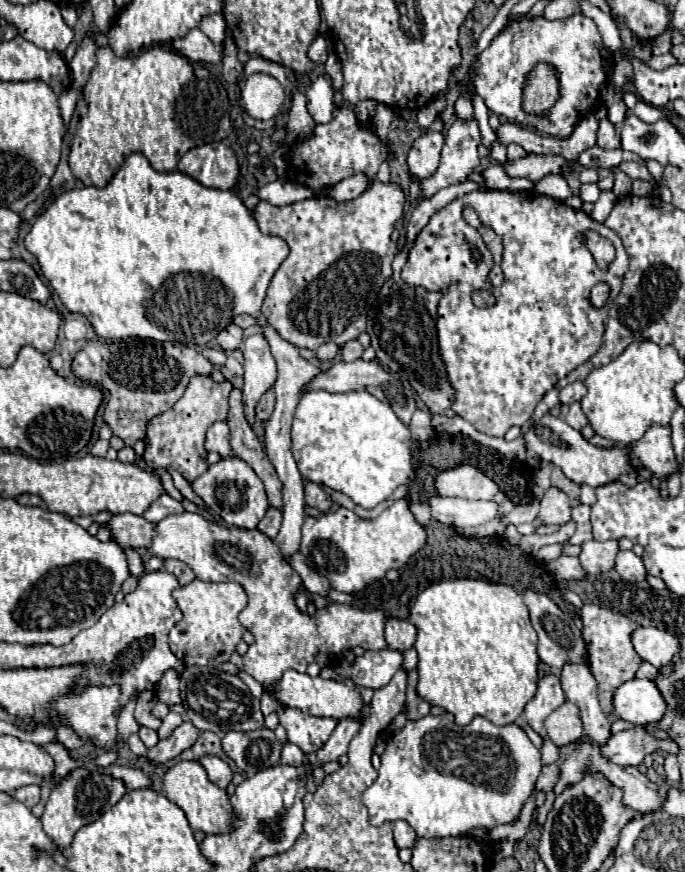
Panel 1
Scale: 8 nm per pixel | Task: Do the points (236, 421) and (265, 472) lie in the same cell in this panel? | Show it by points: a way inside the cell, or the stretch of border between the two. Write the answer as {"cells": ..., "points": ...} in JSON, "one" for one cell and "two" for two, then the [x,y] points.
{"cells":"one","points":[[240,447]]}

